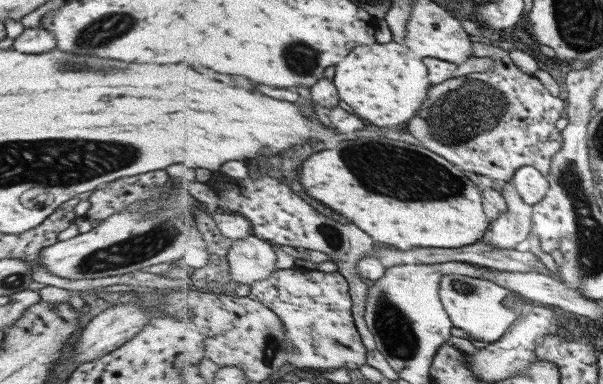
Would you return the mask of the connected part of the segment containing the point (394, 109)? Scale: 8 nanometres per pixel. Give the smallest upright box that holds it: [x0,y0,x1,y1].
[333,40,432,126]

